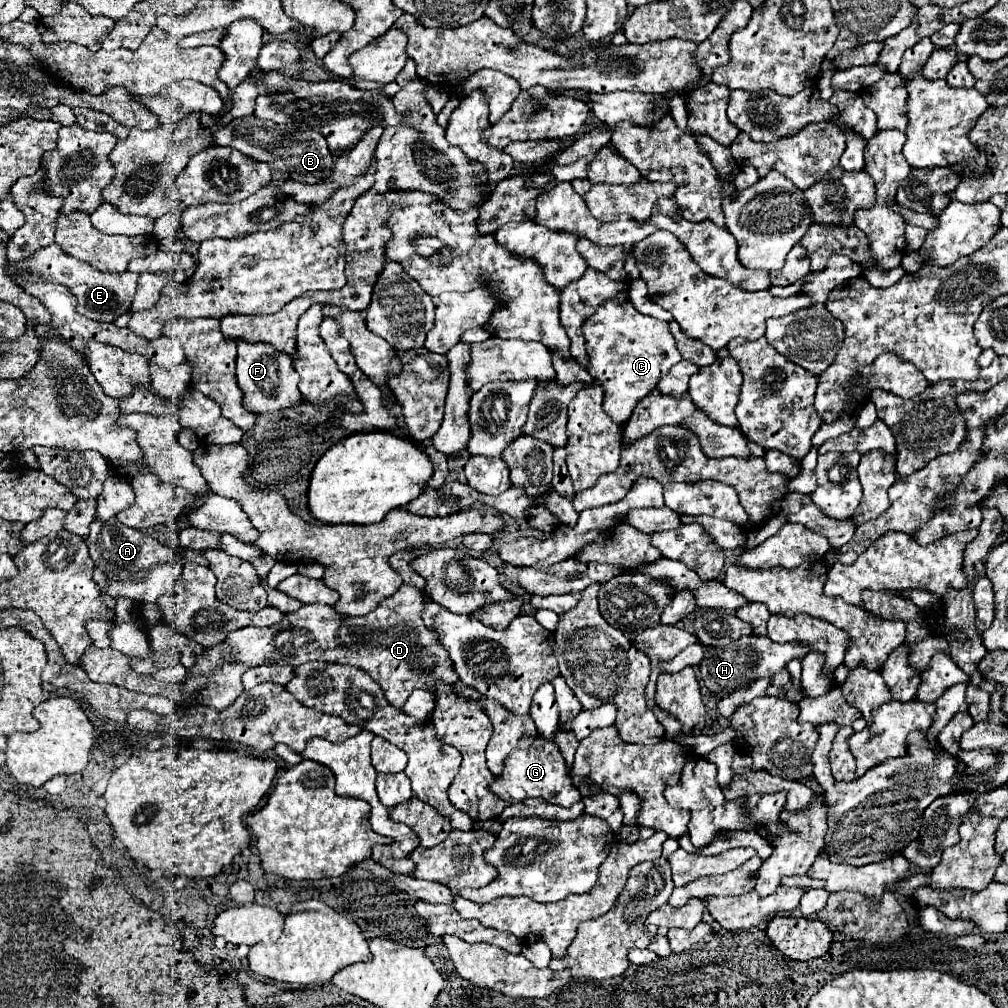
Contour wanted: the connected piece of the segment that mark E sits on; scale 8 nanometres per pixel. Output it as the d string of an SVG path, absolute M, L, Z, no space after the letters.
M57 244L43 246L27 260L7 262L5 272L13 280L17 280L21 272L29 272L29 274L35 274L37 278L43 278L45 282L67 286L73 292L73 296L77 298L77 312L81 316L87 316L87 318L99 320L99 322L113 322L117 316L127 314L131 310L131 302L133 302L137 278L139 278L139 274L133 274L133 272L123 272L123 274L101 272L101 270L65 254Z

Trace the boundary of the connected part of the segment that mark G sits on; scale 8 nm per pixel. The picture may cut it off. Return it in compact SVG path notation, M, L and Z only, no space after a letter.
M537 738L537 742L533 742L529 748L513 750L513 754L509 754L503 762L503 772L489 784L489 790L509 804L523 802L527 798L543 798L551 804L567 808L581 800L579 790L571 784L569 768L561 756L561 750L555 742L545 738Z

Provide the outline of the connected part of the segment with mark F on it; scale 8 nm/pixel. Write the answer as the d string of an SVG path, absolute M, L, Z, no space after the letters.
M237 342L237 384L243 392L245 410L257 416L301 404L301 392L297 388L299 378L291 358L287 354L277 354L271 346L249 346L247 342Z

